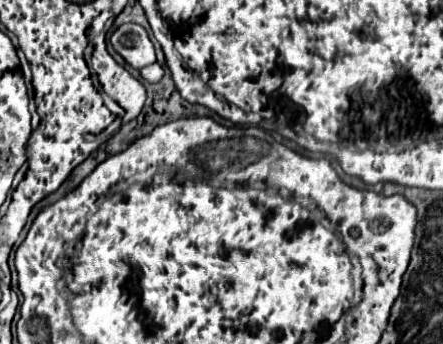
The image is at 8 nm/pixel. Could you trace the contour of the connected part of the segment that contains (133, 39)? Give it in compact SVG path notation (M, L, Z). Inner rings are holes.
M125 23L111 35L111 45L133 69L143 69L157 61L147 31L137 23Z

